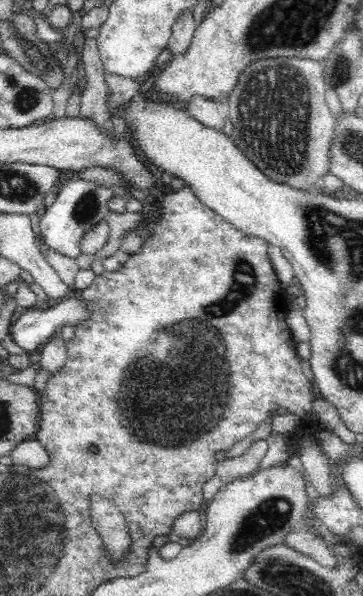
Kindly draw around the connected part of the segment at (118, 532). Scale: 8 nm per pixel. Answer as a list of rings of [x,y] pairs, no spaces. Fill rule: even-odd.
[[[102,496],[90,498],[90,512],[92,512],[92,527],[100,535],[107,552],[111,556],[124,556],[131,544],[131,534],[127,528],[123,514],[112,506],[110,500]]]

